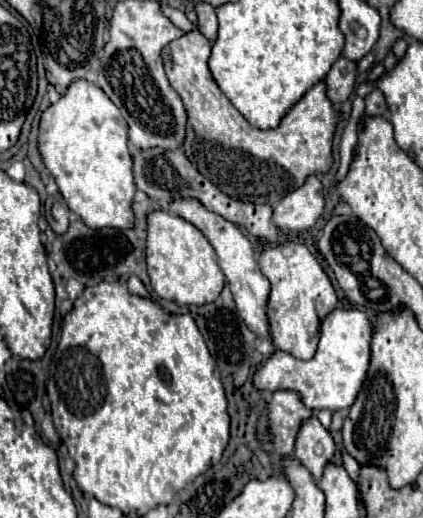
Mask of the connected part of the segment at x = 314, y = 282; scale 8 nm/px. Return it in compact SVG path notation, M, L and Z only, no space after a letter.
M283 242L275 248L261 252L259 266L271 282L271 296L267 308L275 346L301 360L313 358L319 342L321 320L337 306L337 294L329 276L317 262L317 258L309 252L309 248L295 242Z

